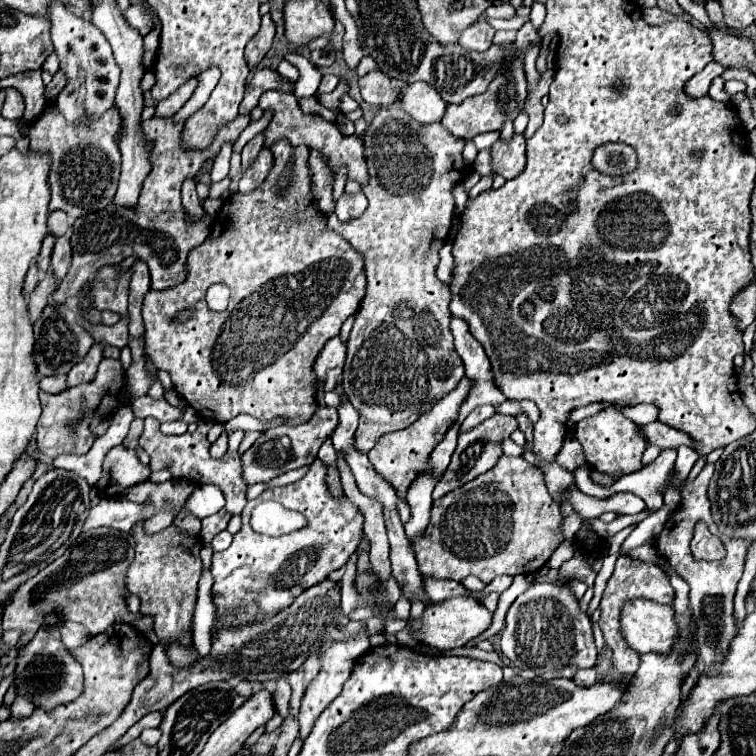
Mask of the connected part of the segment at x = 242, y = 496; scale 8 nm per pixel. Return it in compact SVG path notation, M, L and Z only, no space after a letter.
M156 418L144 419L144 432L140 436L140 446L150 454L150 470L170 470L176 478L188 478L194 484L214 484L220 486L226 498L226 510L230 514L240 514L246 506L246 490L248 484L242 476L242 460L238 454L238 447L244 437L244 431L237 430L228 433L228 452L224 458L212 458L210 456L210 444L208 444L209 421L201 420L194 434L182 434L182 436L164 436L160 432L160 422Z

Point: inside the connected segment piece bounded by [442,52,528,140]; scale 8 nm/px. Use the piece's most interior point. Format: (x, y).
(503, 100)

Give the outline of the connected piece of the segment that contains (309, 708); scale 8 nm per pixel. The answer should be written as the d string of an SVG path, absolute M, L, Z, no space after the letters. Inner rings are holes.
M360 630L356 636L352 638L344 638L344 640L338 640L334 642L332 646L328 646L324 652L322 652L322 666L320 666L320 672L318 676L308 684L304 696L302 696L302 704L300 704L300 714L298 714L298 720L300 720L300 736L306 738L310 734L310 728L312 724L316 722L316 718L322 714L322 710L338 696L338 692L342 690L344 682L348 680L350 672L352 672L352 666L354 662L364 656L366 652L370 650L370 644L368 644L368 636L366 636L366 630Z

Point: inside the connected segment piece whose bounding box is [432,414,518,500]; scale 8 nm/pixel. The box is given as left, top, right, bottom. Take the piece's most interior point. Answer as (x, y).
(478, 449)

